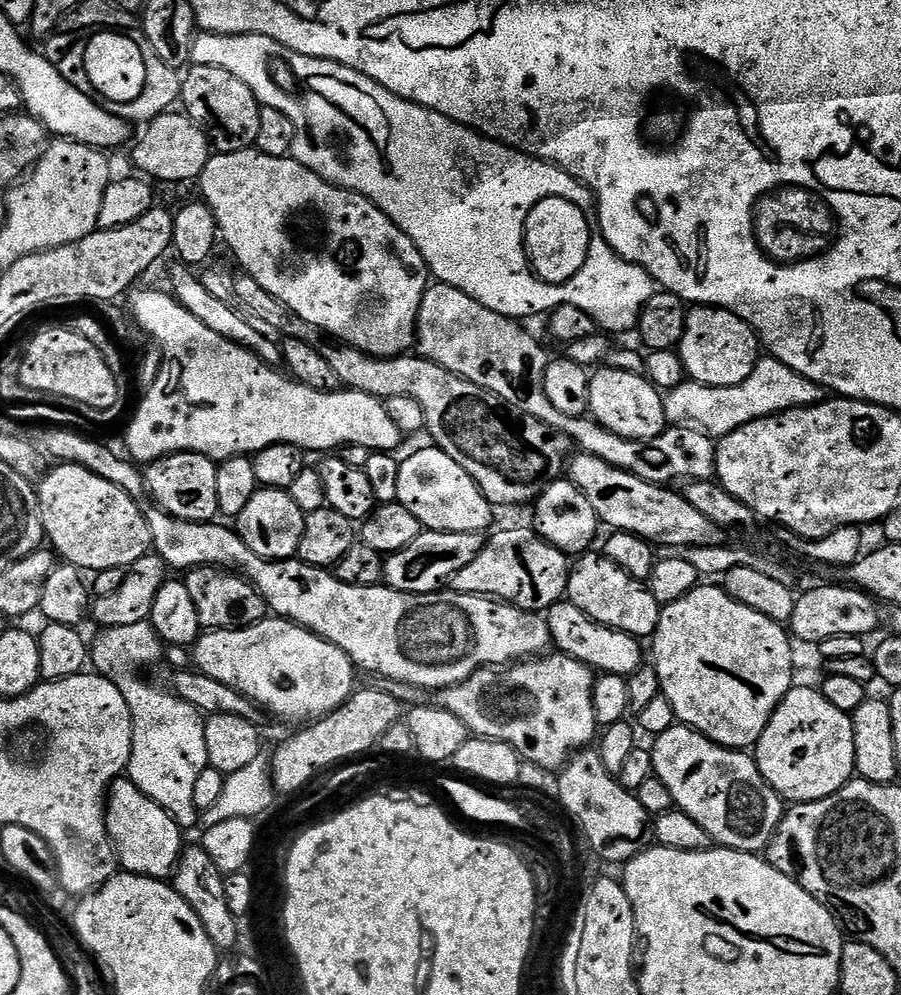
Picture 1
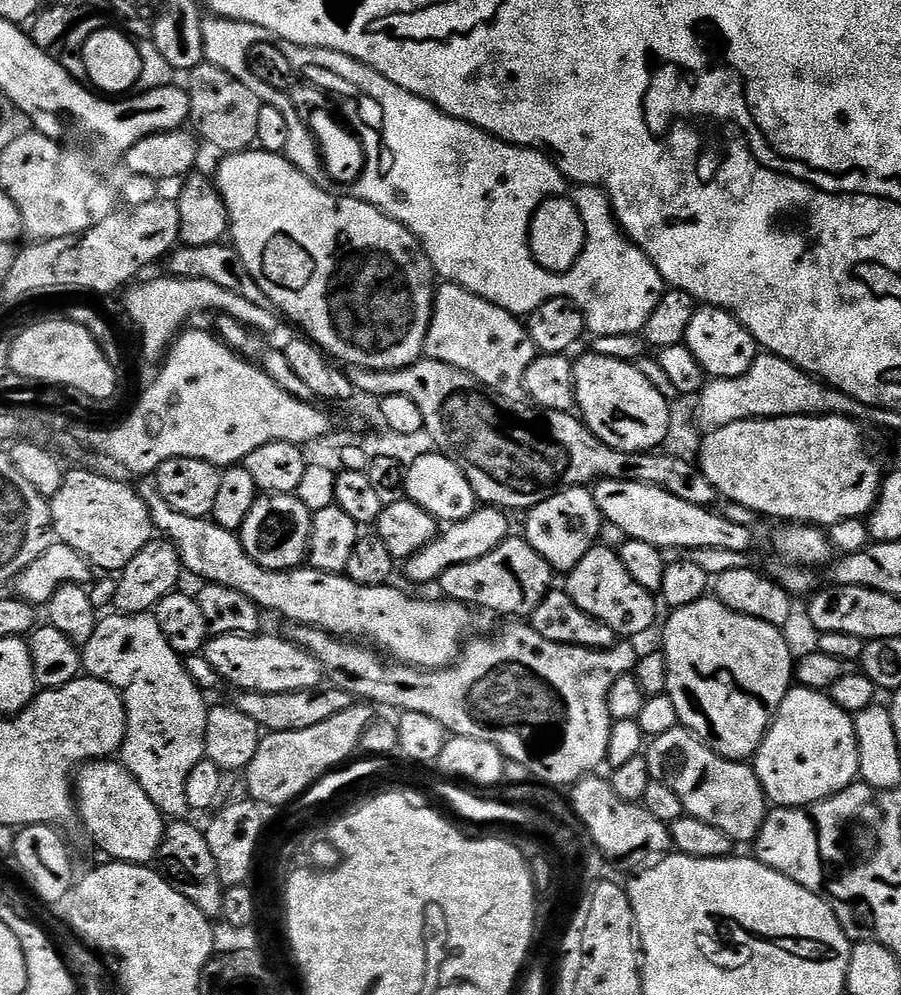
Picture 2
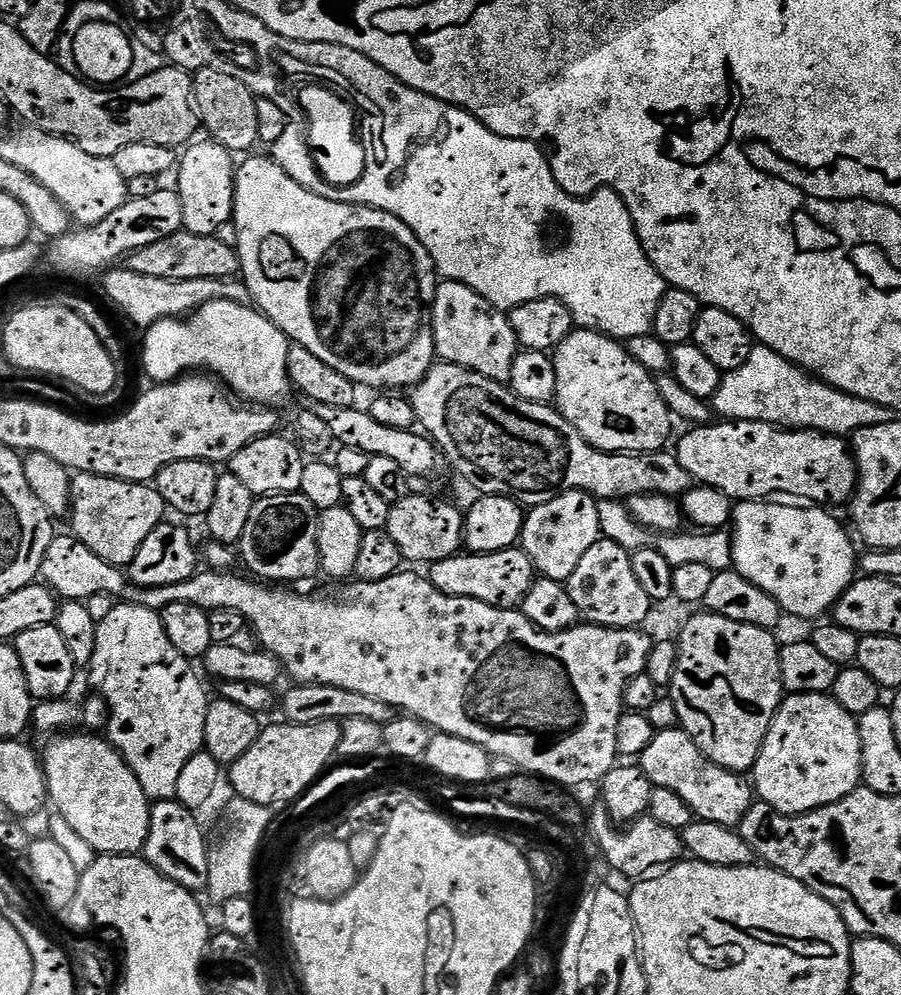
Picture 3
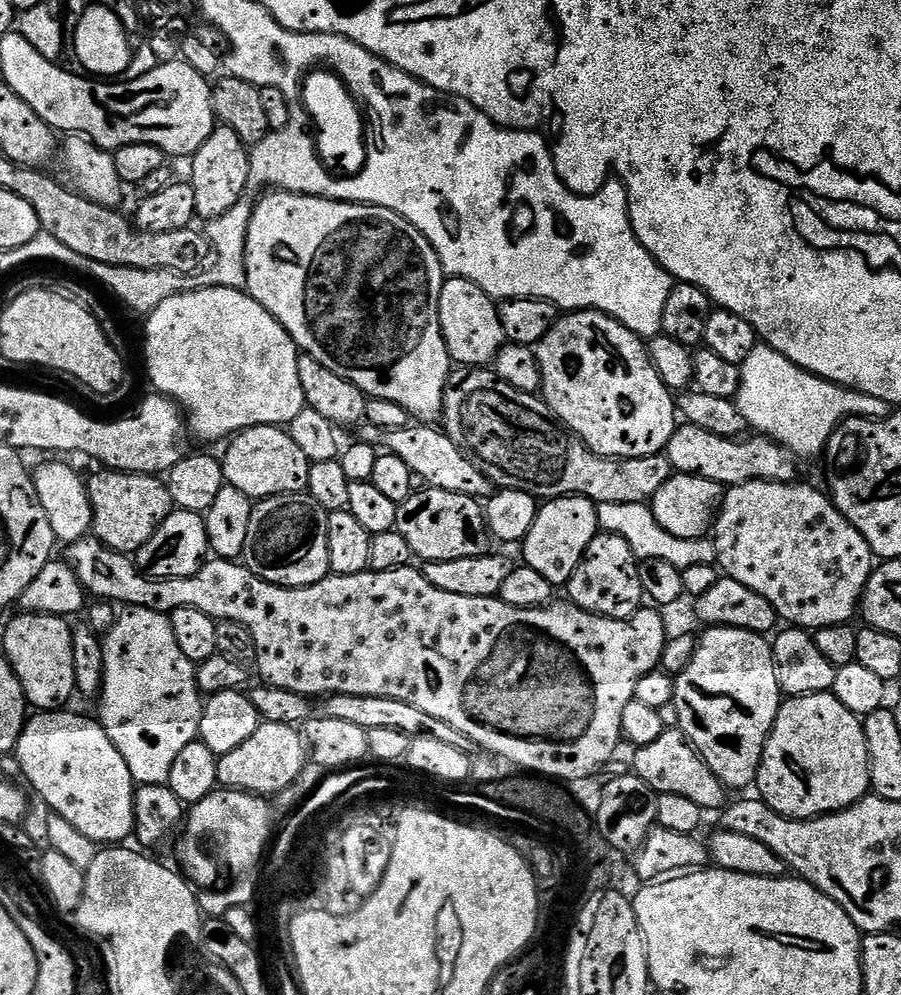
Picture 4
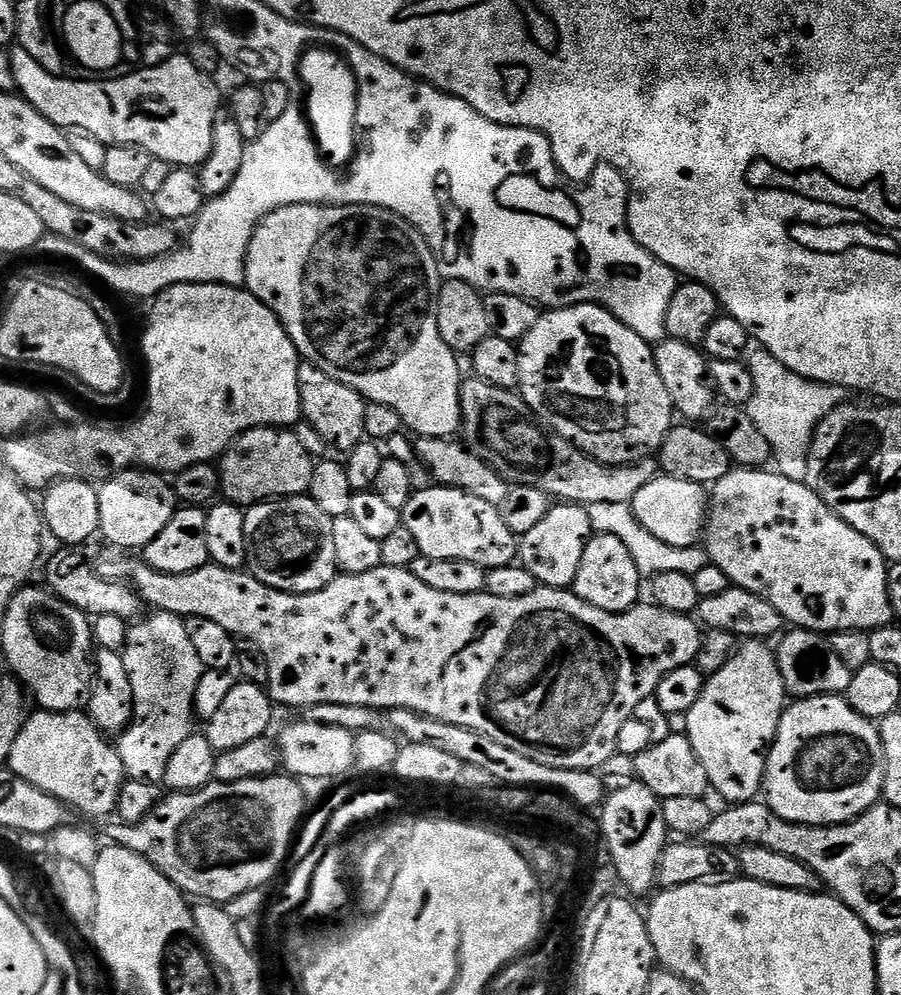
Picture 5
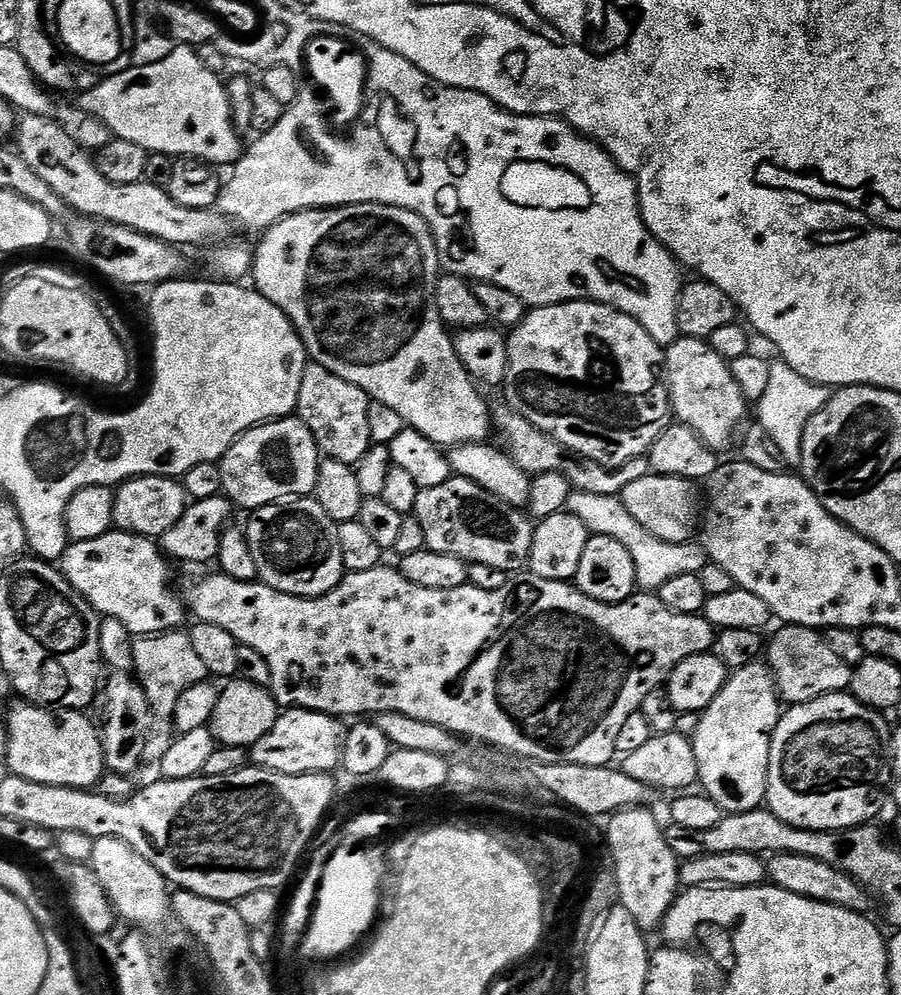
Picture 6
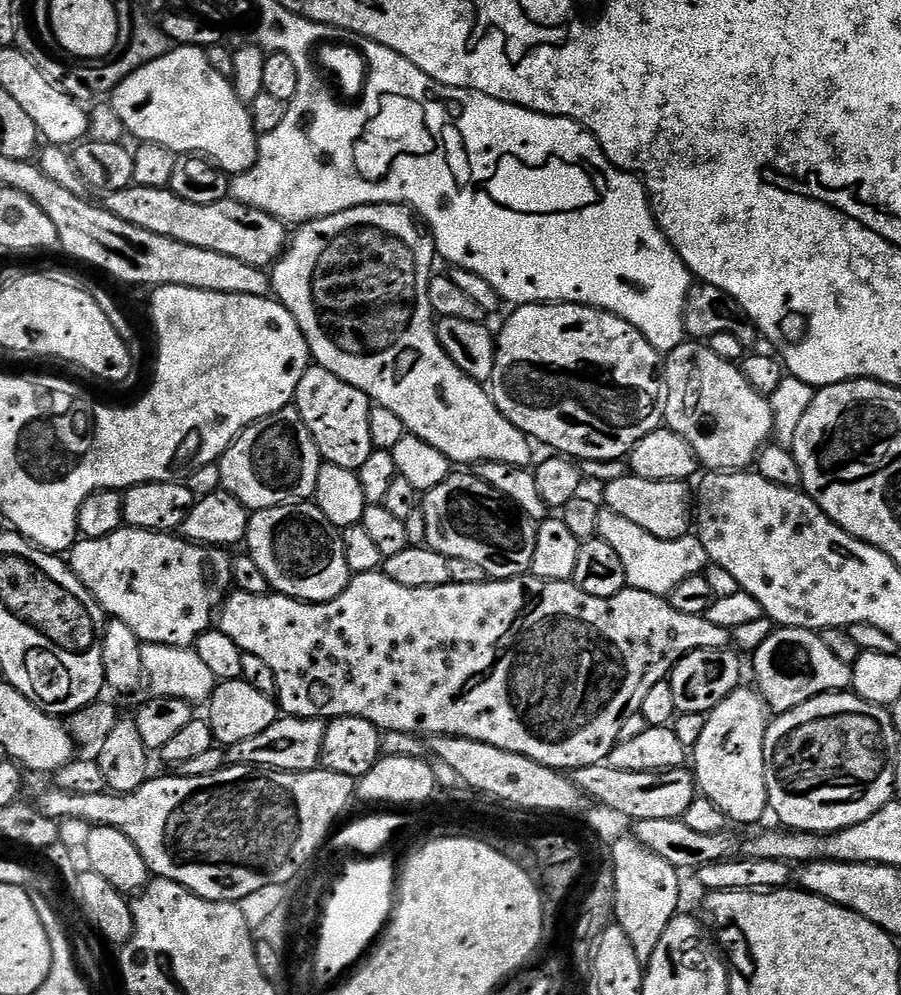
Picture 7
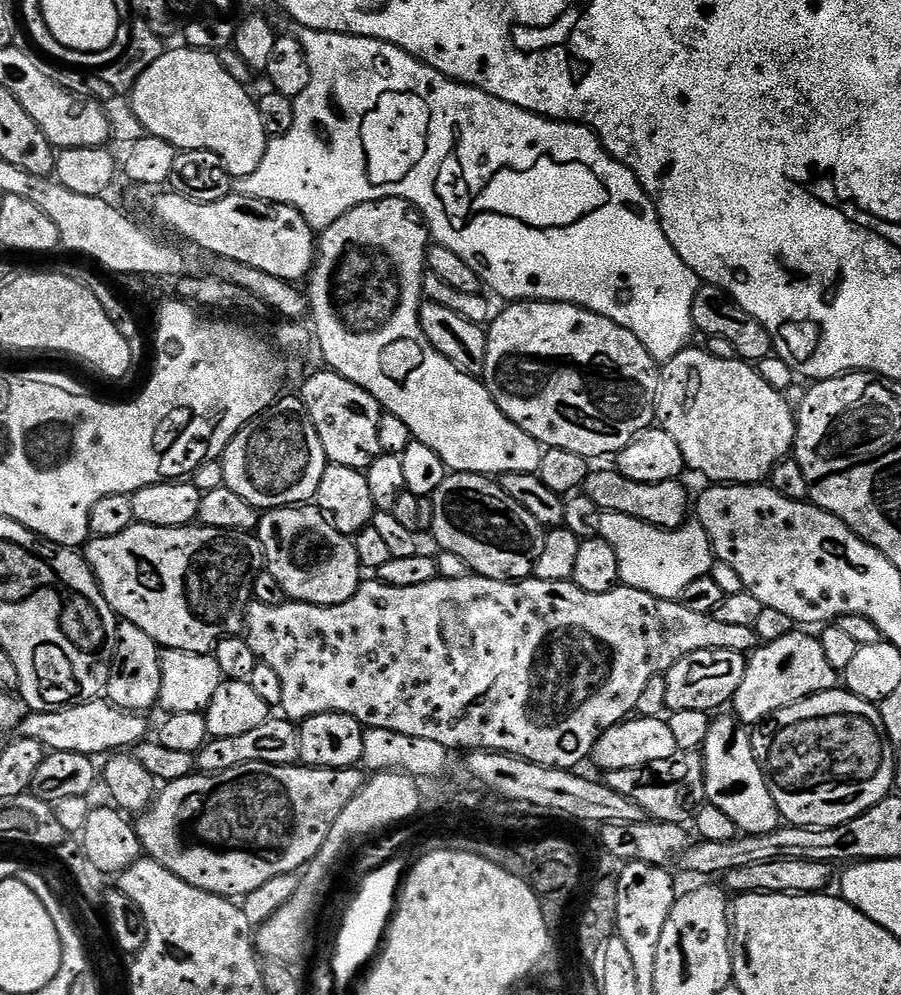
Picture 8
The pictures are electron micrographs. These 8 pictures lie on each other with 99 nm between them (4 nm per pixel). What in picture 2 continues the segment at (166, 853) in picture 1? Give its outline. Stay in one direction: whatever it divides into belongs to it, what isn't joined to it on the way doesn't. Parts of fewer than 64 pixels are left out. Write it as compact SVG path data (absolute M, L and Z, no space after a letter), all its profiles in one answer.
M112 758L93 760L81 767L74 777L74 799L78 820L84 823L92 840L112 860L125 860L128 864L151 865L157 859L160 843L164 837L166 817L158 810L155 799L128 773L123 763Z

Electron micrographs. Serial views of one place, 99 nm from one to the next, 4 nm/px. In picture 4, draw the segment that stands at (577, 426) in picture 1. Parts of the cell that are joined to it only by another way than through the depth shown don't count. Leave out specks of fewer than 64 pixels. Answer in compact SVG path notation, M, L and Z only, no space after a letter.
M445 279L438 302L442 335L453 361L460 366L488 366L506 341L497 301L469 280Z

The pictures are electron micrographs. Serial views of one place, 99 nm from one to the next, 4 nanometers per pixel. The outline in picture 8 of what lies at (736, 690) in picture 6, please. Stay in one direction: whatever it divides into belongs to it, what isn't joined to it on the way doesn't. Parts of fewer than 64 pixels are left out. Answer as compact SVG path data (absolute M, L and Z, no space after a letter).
M731 715L724 716L721 720L713 719L702 755L704 794L707 803L718 806L718 810L728 815L730 822L734 822L737 830L746 836L770 834L774 829L781 827L780 811L758 766L752 749L752 738L745 725Z

